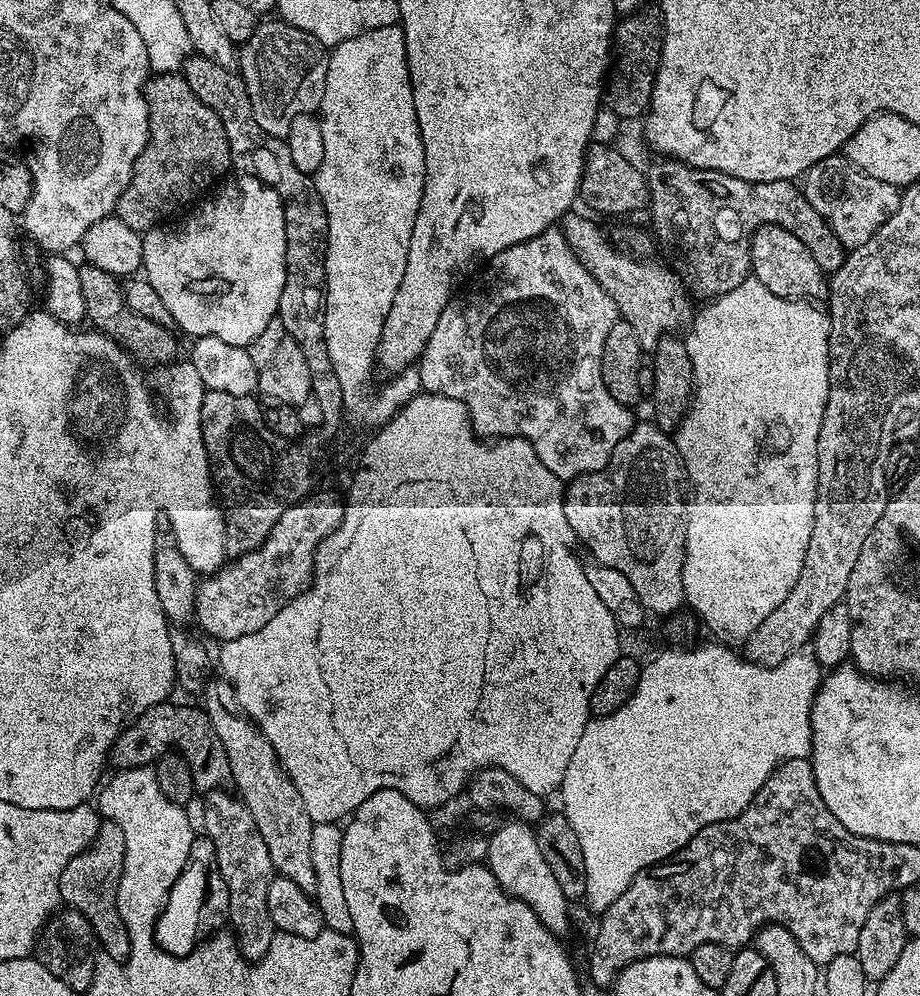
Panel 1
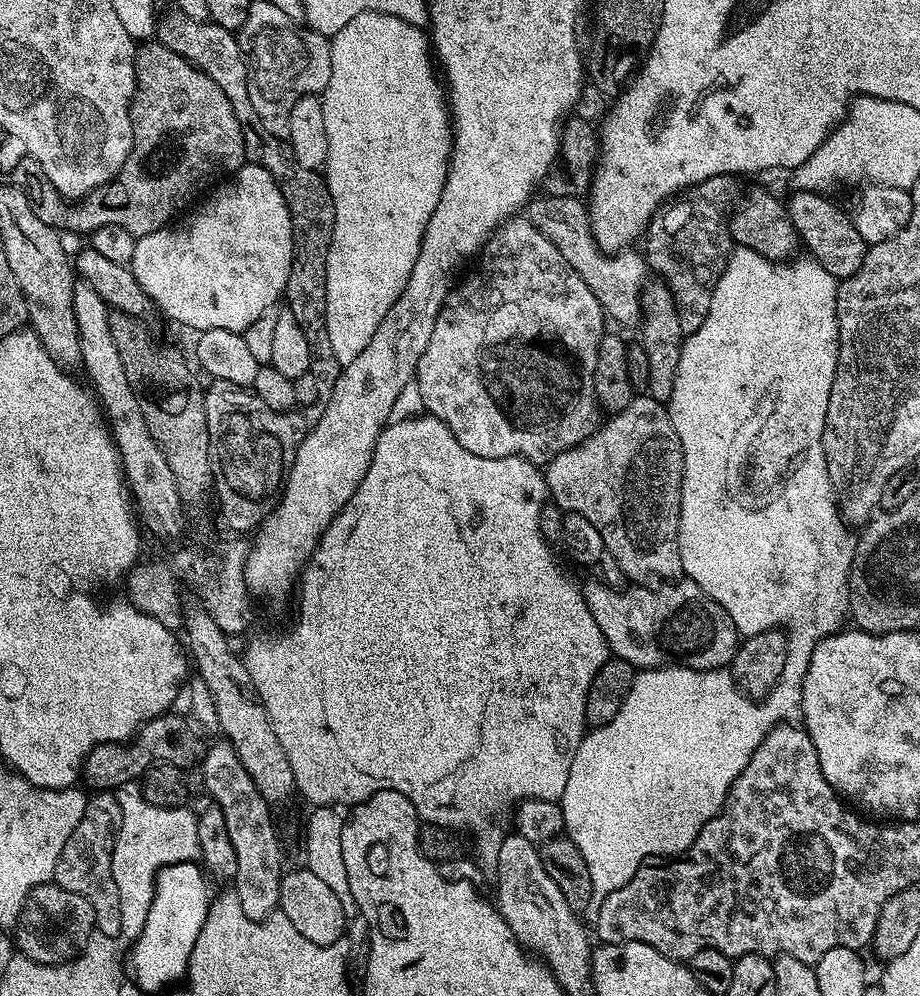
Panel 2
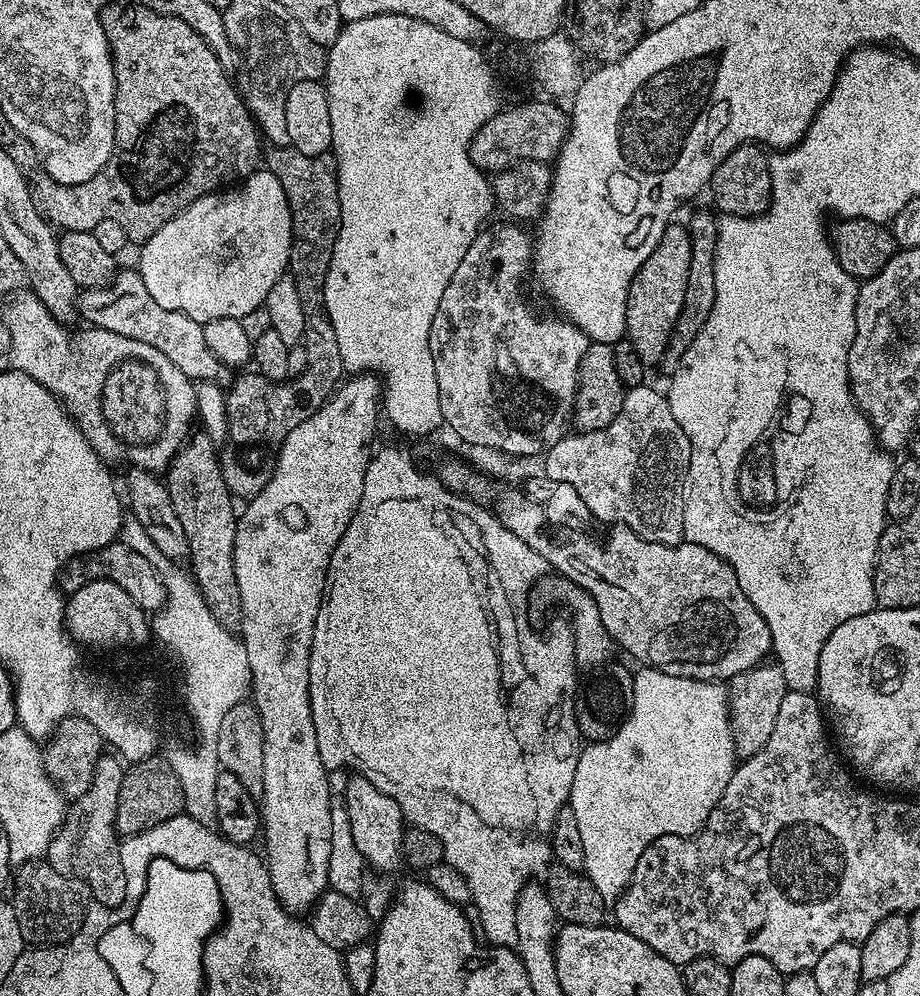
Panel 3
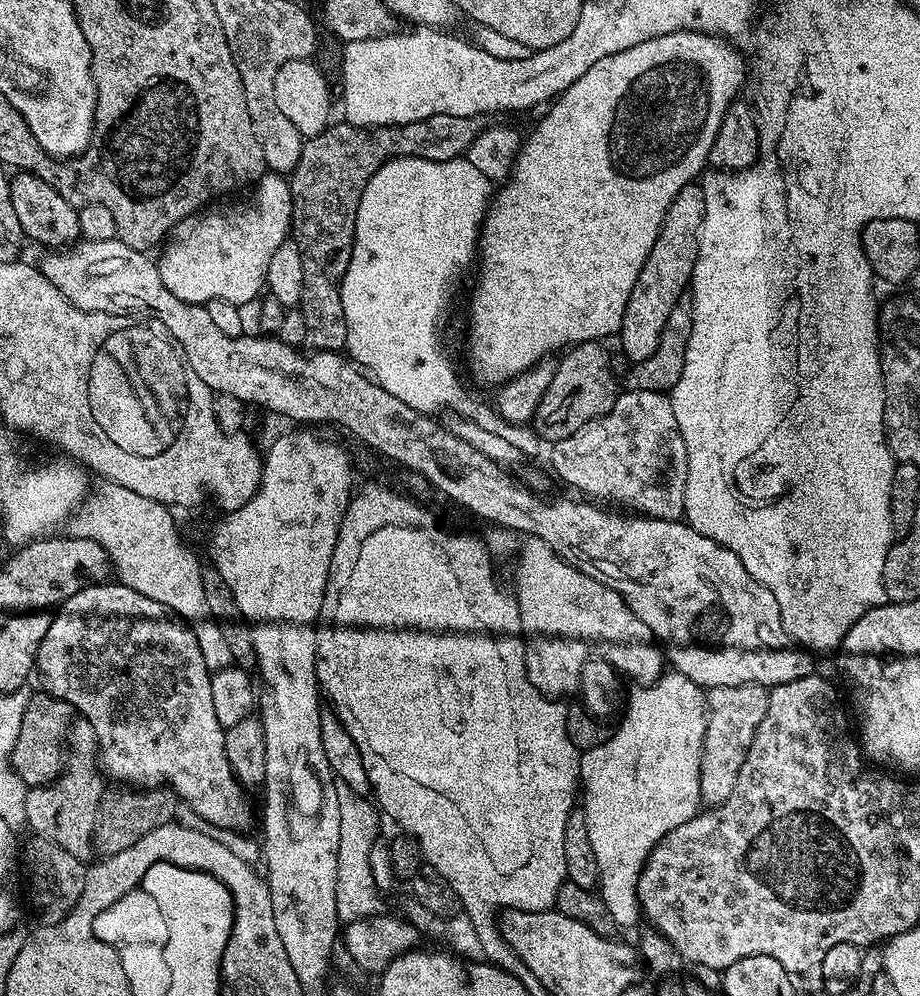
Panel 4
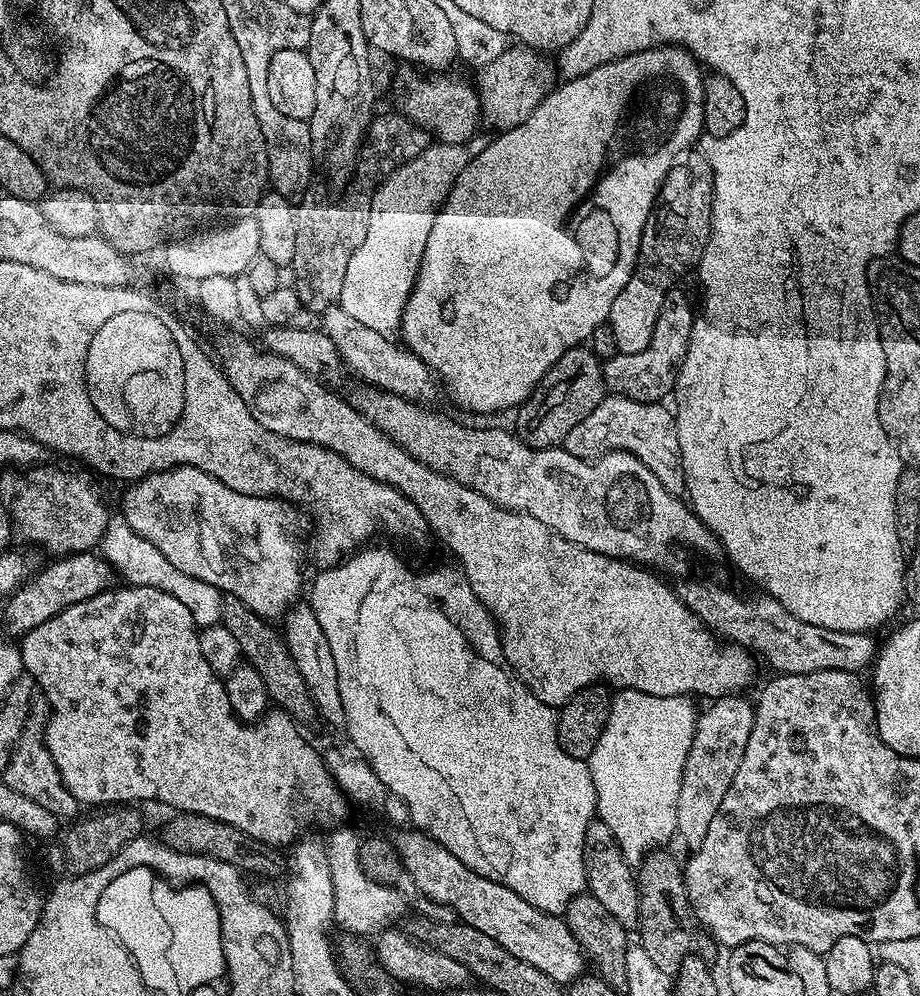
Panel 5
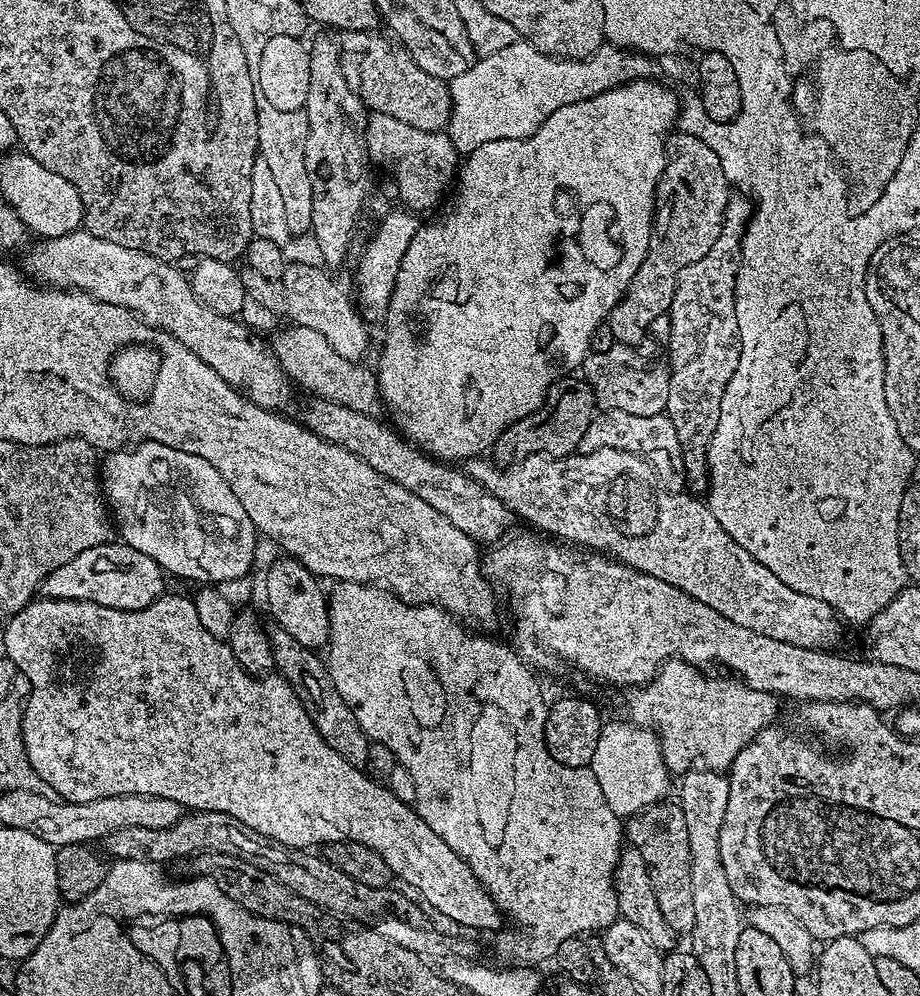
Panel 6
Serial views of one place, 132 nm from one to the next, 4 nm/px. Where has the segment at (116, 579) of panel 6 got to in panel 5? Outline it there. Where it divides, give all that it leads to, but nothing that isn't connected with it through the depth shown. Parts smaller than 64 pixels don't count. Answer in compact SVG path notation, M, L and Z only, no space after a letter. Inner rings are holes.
M78 552L75 556L56 558L51 562L53 564L46 565L37 576L35 573L24 587L7 597L4 628L9 632L7 633L9 637L23 638L27 632L34 630L34 626L42 626L42 622L50 622L50 618L54 618L62 610L78 602L86 602L86 598L94 598L100 592L109 591L113 587L112 565L92 552Z

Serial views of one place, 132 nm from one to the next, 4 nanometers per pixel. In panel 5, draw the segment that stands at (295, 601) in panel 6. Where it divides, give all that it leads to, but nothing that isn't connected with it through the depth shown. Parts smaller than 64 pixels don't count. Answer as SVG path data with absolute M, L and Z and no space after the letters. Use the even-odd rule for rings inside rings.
M297 602L288 610L288 615L283 617L282 639L288 647L289 654L294 658L294 664L302 674L302 680L306 682L306 690L310 698L316 704L319 719L334 727L343 729L344 707L342 706L342 694L338 690L338 666L334 666L334 654L330 651L330 642L322 631L322 625L314 616L311 604Z

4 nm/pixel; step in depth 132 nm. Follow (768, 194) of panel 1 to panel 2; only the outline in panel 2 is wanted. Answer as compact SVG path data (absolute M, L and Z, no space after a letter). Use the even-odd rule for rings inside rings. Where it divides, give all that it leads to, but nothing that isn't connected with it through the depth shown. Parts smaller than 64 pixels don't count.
M799 190L787 197L786 207L790 218L794 222L794 230L802 241L813 260L824 267L837 281L845 280L862 266L864 256L869 250L869 245L864 243L862 234L852 225L851 215L847 211L827 200L827 195L820 192L802 192Z

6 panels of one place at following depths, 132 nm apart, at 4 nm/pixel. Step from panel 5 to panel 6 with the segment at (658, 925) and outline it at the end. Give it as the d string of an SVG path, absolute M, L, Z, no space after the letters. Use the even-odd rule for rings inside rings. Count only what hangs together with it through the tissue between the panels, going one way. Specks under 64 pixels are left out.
M661 802L643 808L626 820L626 840L642 854L646 874L662 918L677 934L691 933L694 926L694 894L690 887L690 838L686 838L686 818L679 803Z

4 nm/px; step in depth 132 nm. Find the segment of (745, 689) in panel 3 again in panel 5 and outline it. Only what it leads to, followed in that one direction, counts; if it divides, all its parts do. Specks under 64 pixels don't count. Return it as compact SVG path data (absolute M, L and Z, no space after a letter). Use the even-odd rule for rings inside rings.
M733 694L730 696L718 696L711 701L712 704L708 709L701 711L696 718L696 729L694 730L694 738L690 750L686 754L686 766L682 770L682 786L678 790L678 802L676 803L676 836L684 839L689 844L689 849L696 849L702 842L702 838L706 838L706 830L710 830L710 818L714 818L714 814L718 814L718 806L722 806L722 798L726 798L726 790L730 790L730 786L734 782L734 774L738 774L738 765L742 763L742 754L746 754L746 742L750 742L750 730L754 726L754 718L756 717L756 709L753 701L747 700L747 695Z

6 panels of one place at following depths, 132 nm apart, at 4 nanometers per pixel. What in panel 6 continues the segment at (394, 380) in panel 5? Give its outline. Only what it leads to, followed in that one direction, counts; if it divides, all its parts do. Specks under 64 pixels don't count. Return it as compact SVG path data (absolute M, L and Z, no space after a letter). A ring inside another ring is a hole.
M289 263L285 267L284 276L280 280L282 290L286 290L283 315L289 316L292 319L289 321L297 328L318 330L318 334L322 334L322 338L326 338L326 342L334 346L337 354L342 354L342 358L363 361L365 359L363 356L368 352L368 328L360 318L361 313L354 300L352 305L351 298L340 289L339 282L330 273L323 272L328 270L319 263L316 264Z

